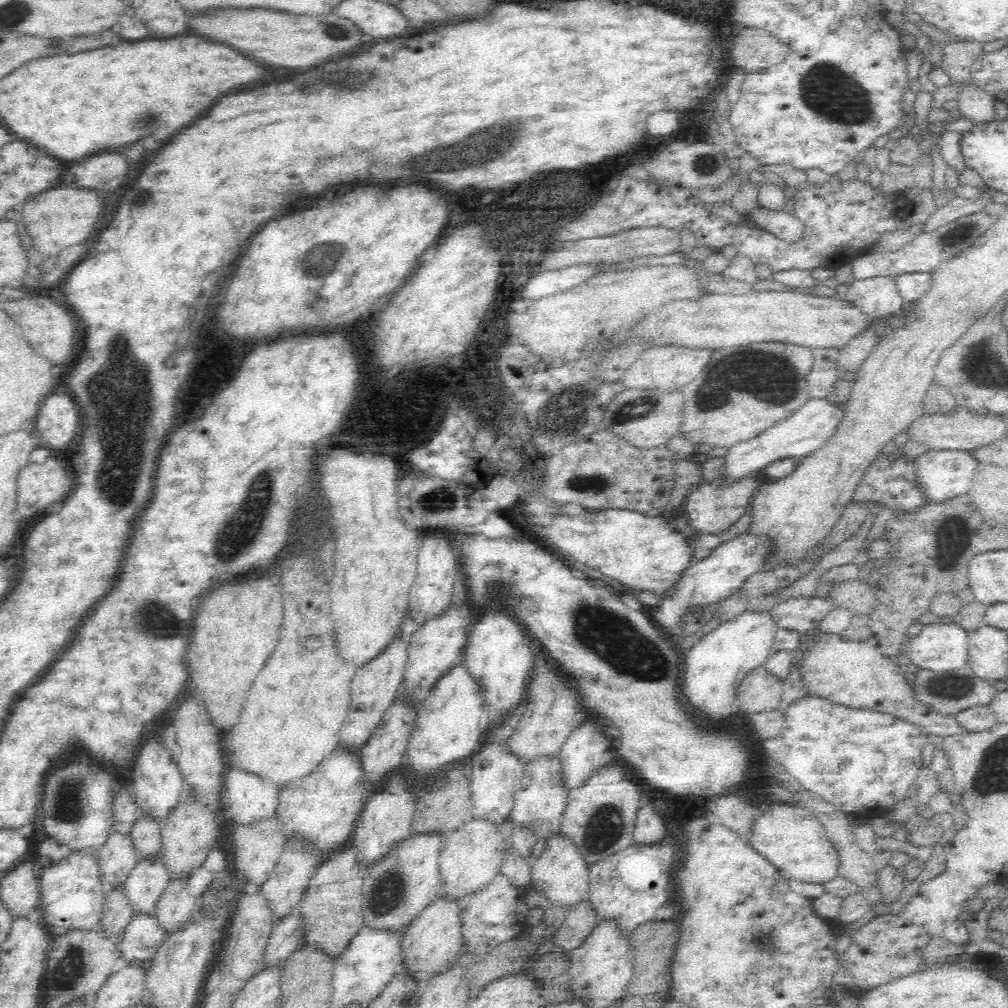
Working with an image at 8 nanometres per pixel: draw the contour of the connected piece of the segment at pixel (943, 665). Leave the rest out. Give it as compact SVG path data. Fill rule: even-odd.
M955 621L950 624L932 622L922 626L920 633L908 642L905 654L919 668L945 673L967 666L969 631Z

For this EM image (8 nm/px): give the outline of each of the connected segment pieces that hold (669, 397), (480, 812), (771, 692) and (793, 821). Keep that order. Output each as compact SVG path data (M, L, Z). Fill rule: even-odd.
M624 390L624 392L618 392L614 396L614 400L608 404L608 408L606 408L606 412L603 414L604 420L602 420L602 426L600 426L599 430L614 432L620 440L626 441L630 446L640 448L640 450L658 448L658 446L666 444L678 432L680 420L682 420L682 402L684 402L684 398L678 392L672 392L672 394L648 392L648 390ZM642 398L648 400L650 403L646 402L637 405L636 402L630 408L628 402L642 400ZM638 414L640 416L633 418L633 415Z
M506 742L504 746L488 744L480 752L471 757L472 776L470 776L470 802L472 802L472 818L486 820L490 824L500 824L508 818L512 808L512 794L522 780L524 764L514 755L510 755Z
M762 666L753 668L740 680L736 700L740 702L742 710L747 713L768 711L768 708L776 708L782 700L783 682L768 672Z
M772 802L768 810L754 818L750 826L750 846L762 854L772 866L786 872L792 880L806 880L806 882L824 882L834 878L837 874L838 855L832 848L824 828L818 820L804 808Z

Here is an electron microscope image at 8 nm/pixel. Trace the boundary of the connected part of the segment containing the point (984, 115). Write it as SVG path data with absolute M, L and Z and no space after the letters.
M960 86L960 89L961 93L956 98L960 116L978 124L998 120L994 107L996 98L975 86Z

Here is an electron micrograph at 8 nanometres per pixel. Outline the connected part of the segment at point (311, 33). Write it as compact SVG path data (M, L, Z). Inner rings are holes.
M242 10L242 14L214 14L214 18L194 18L192 28L204 36L210 36L214 40L220 42L228 42L230 46L246 52L248 56L254 56L258 60L264 60L268 64L274 66L282 66L282 68L310 68L310 66L318 66L328 62L330 58L340 58L340 56L352 56L358 54L360 50L368 48L368 42L362 40L362 36L368 36L355 23L348 18L332 18L332 14L328 16L290 16L290 14L282 14L282 12L272 12L272 10Z

